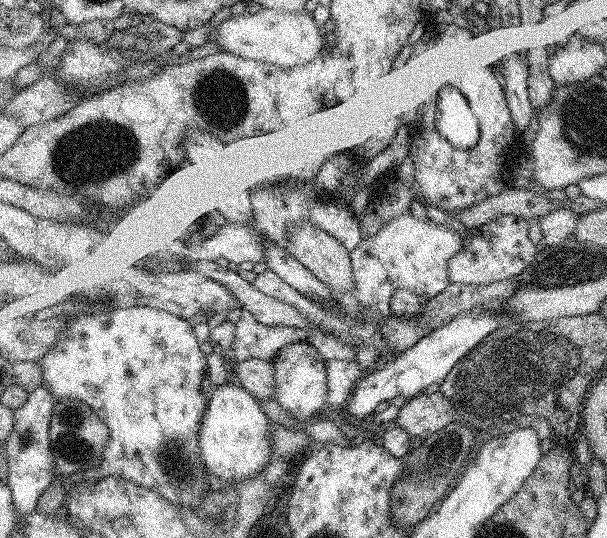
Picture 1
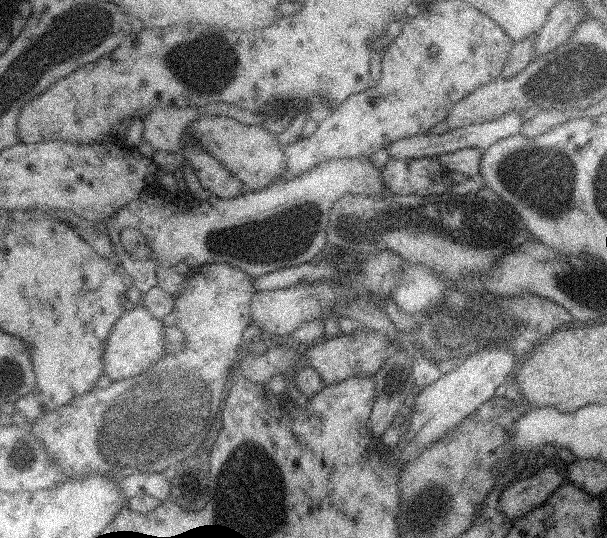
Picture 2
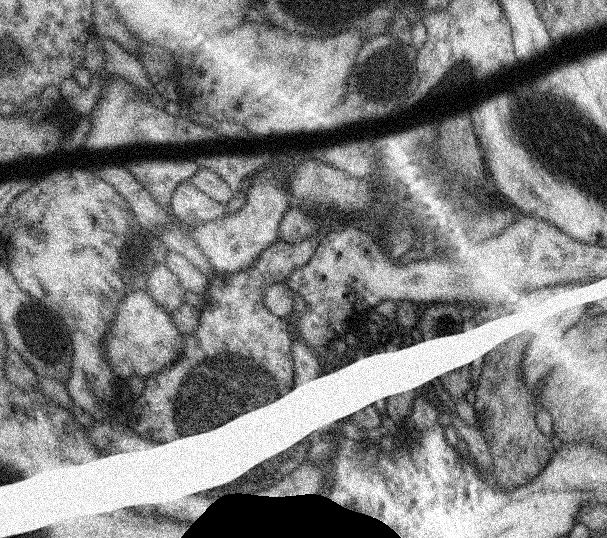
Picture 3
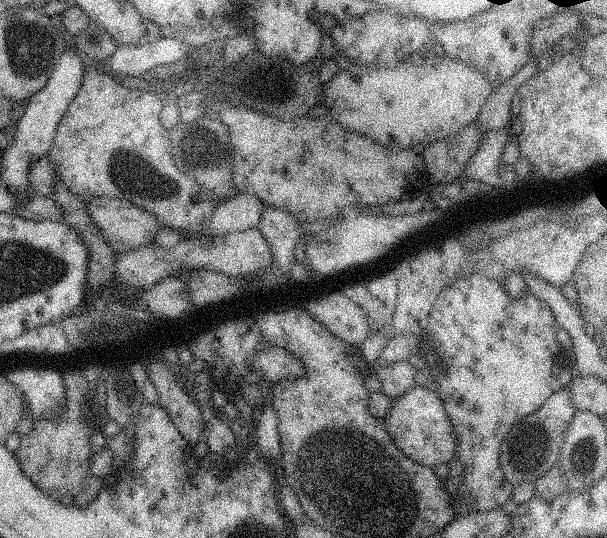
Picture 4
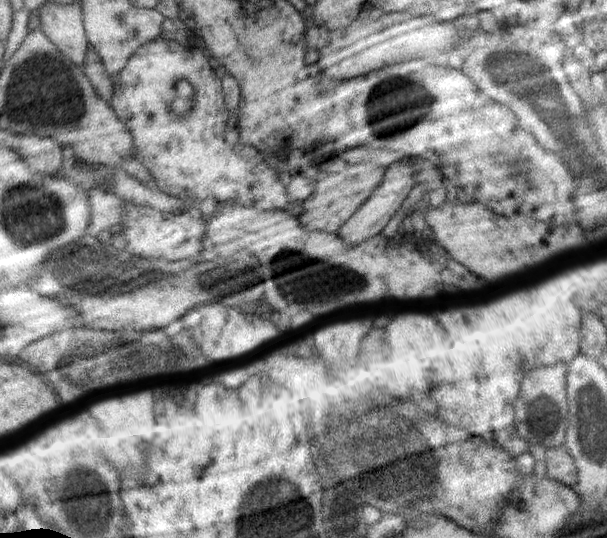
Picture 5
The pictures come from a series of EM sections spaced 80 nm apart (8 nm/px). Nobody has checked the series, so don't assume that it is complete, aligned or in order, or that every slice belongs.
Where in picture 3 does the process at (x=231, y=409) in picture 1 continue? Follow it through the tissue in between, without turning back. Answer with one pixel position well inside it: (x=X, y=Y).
(x=149, y=335)

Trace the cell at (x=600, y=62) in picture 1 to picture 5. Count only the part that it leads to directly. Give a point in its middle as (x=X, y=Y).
(x=64, y=25)

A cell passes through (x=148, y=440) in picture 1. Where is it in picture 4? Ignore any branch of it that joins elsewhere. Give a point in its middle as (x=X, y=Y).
(x=489, y=361)

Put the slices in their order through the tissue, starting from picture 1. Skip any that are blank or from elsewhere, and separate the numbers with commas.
1, 5, 2, 4, 3

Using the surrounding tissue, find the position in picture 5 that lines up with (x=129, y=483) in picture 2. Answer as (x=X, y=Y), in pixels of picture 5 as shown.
(x=406, y=525)

